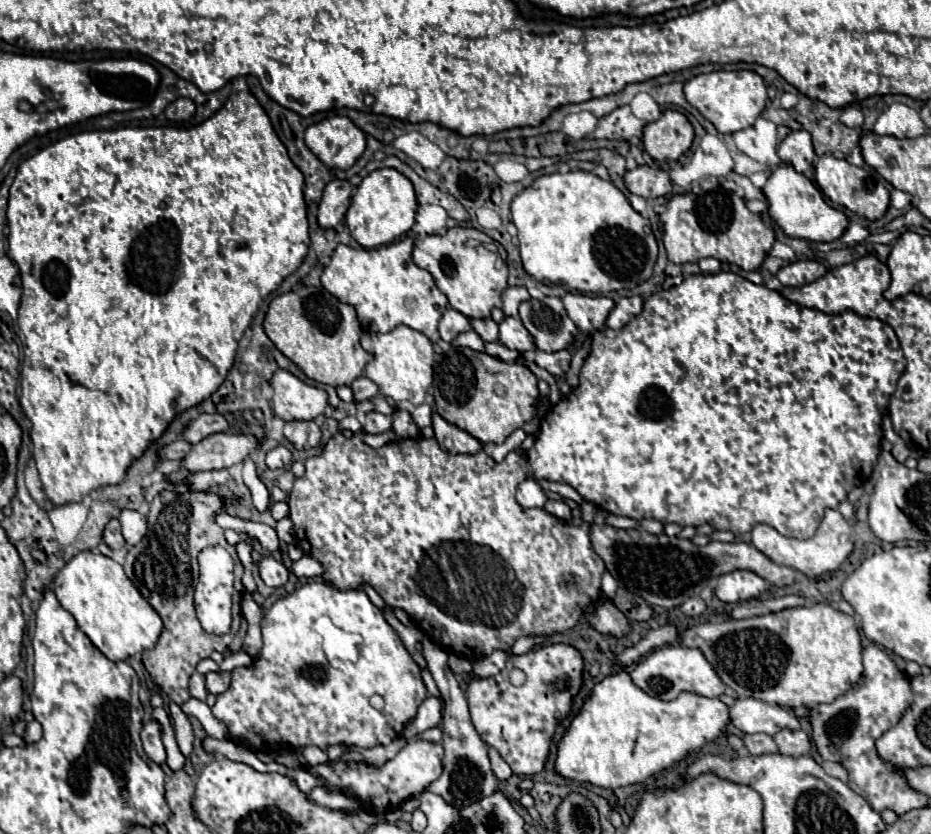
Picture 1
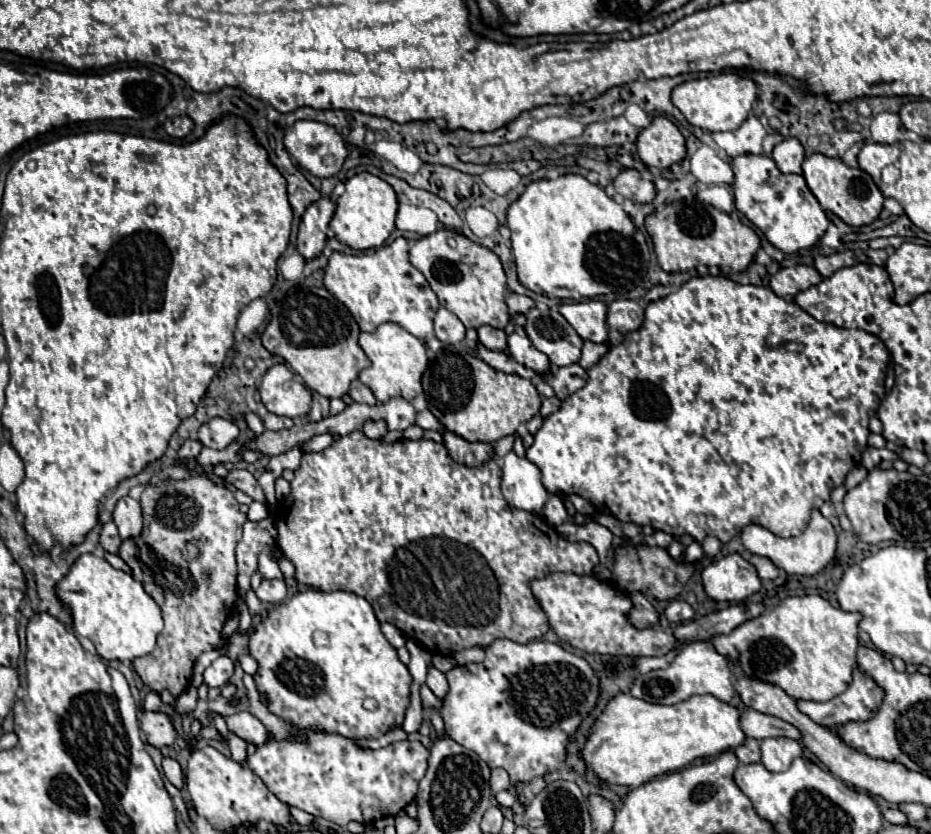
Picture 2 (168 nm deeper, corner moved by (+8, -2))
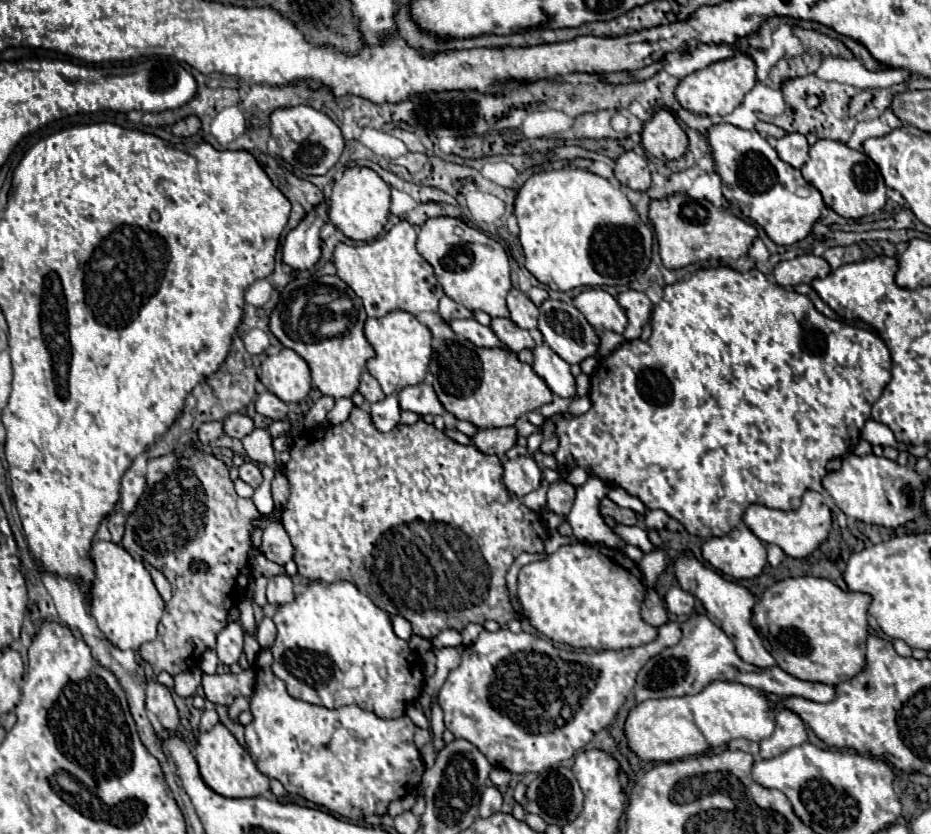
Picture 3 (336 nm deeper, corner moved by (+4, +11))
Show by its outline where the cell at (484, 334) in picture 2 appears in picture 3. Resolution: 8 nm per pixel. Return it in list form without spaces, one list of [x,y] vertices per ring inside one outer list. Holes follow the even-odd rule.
[[[492,318],[490,328],[512,352],[520,352],[524,348],[532,350],[536,346],[532,336],[528,334],[528,330],[518,328],[510,318]]]

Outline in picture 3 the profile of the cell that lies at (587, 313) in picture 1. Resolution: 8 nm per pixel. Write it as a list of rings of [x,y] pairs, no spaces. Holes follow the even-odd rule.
[[[588,288],[580,292],[572,304],[586,316],[594,330],[612,330],[622,334],[626,328],[626,314],[618,306],[616,298],[600,288]]]

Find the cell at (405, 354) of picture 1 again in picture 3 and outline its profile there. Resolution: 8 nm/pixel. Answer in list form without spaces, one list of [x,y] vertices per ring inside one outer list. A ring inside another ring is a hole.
[[[392,310],[382,318],[368,318],[364,334],[376,350],[376,356],[366,362],[366,368],[380,382],[384,394],[396,394],[404,386],[420,384],[424,380],[432,356],[432,334],[412,314],[404,310]]]

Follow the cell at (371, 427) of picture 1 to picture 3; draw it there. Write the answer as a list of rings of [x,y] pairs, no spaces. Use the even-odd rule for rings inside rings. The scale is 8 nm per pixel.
[[[386,396],[384,400],[370,406],[370,416],[380,432],[392,430],[400,422],[400,406],[396,396]]]

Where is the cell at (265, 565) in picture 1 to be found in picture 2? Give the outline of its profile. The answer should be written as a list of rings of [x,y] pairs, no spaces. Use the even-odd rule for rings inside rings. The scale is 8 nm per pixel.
[[[262,581],[260,587],[256,589],[256,595],[260,601],[266,601],[266,603],[280,603],[284,601],[288,589],[286,589],[286,583],[284,581]]]

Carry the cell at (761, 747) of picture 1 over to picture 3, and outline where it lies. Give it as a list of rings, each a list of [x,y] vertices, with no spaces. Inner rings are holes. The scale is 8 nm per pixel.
[[[738,738],[738,740],[730,740],[728,742],[728,748],[730,750],[742,750],[742,752],[748,752],[748,754],[752,754],[756,760],[760,758],[760,748],[758,748],[760,744],[758,742],[752,742],[752,740],[744,740],[744,738]]]

